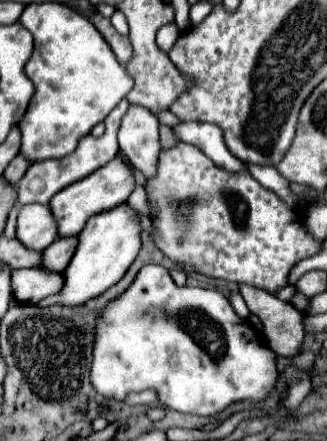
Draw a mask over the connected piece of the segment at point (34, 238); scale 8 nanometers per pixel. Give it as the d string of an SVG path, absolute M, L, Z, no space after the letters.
M22 206L16 224L16 240L20 240L26 248L36 248L36 252L42 252L56 240L56 224L48 206Z

